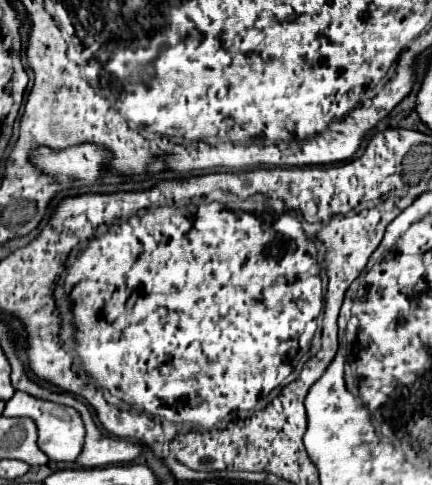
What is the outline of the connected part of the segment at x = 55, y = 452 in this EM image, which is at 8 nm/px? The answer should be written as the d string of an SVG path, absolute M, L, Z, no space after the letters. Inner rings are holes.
M16 392L14 398L8 400L4 416L28 416L34 418L36 426L38 426L38 446L42 446L42 450L48 454L50 460L56 462L74 462L82 448L84 448L84 422L78 410L70 408L70 406L62 406L50 400L42 400L42 398L34 398L26 392Z

